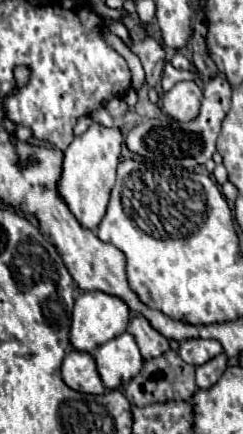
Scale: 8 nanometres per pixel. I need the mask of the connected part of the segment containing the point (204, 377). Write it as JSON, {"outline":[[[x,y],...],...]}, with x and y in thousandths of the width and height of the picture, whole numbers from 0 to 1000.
{"outline":[[[926,813],[877,823],[844,841],[819,841],[811,846],[811,892],[819,896],[877,892],[909,873],[909,864],[926,859],[926,850],[934,850],[934,818]]]}

